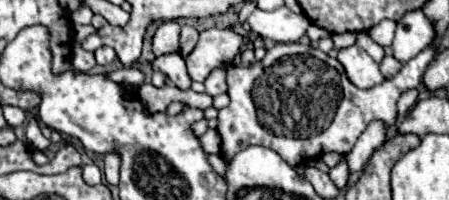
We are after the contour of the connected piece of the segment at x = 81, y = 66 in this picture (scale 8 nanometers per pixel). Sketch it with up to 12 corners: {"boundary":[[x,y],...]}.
{"boundary":[[80,43],[72,47],[72,67],[88,73],[96,67],[94,53],[88,53]]}

